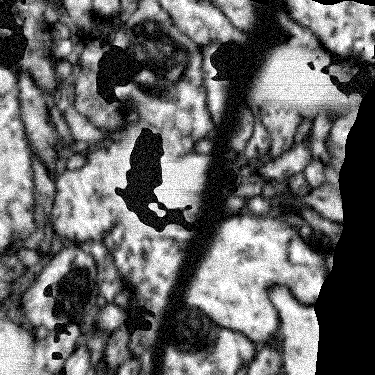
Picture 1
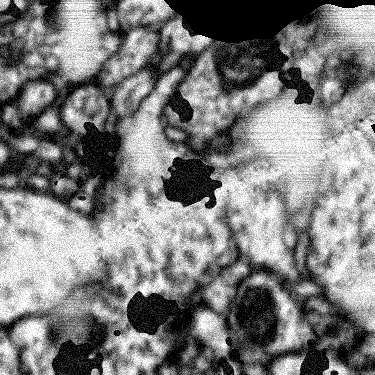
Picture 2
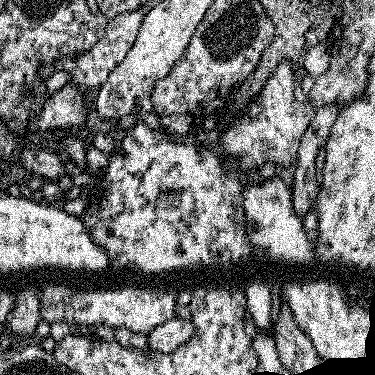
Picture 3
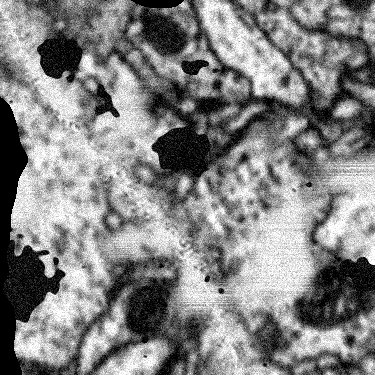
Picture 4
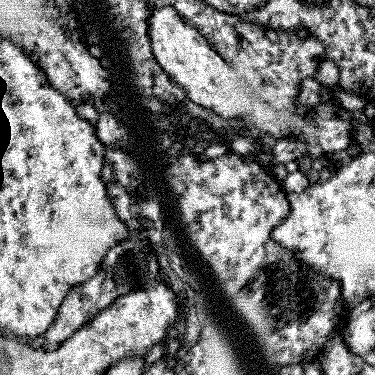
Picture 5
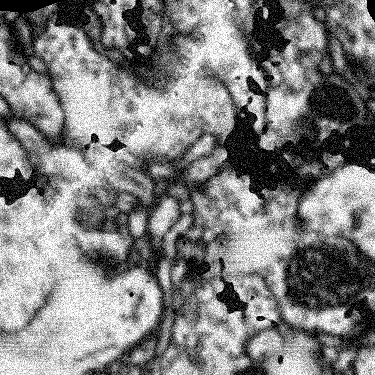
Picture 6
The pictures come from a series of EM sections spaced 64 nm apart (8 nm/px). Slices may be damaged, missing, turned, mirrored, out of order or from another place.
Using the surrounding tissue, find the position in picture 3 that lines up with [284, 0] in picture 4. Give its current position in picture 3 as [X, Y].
[110, 8]

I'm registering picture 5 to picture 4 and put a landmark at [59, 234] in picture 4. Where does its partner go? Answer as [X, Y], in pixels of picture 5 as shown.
[45, 191]

